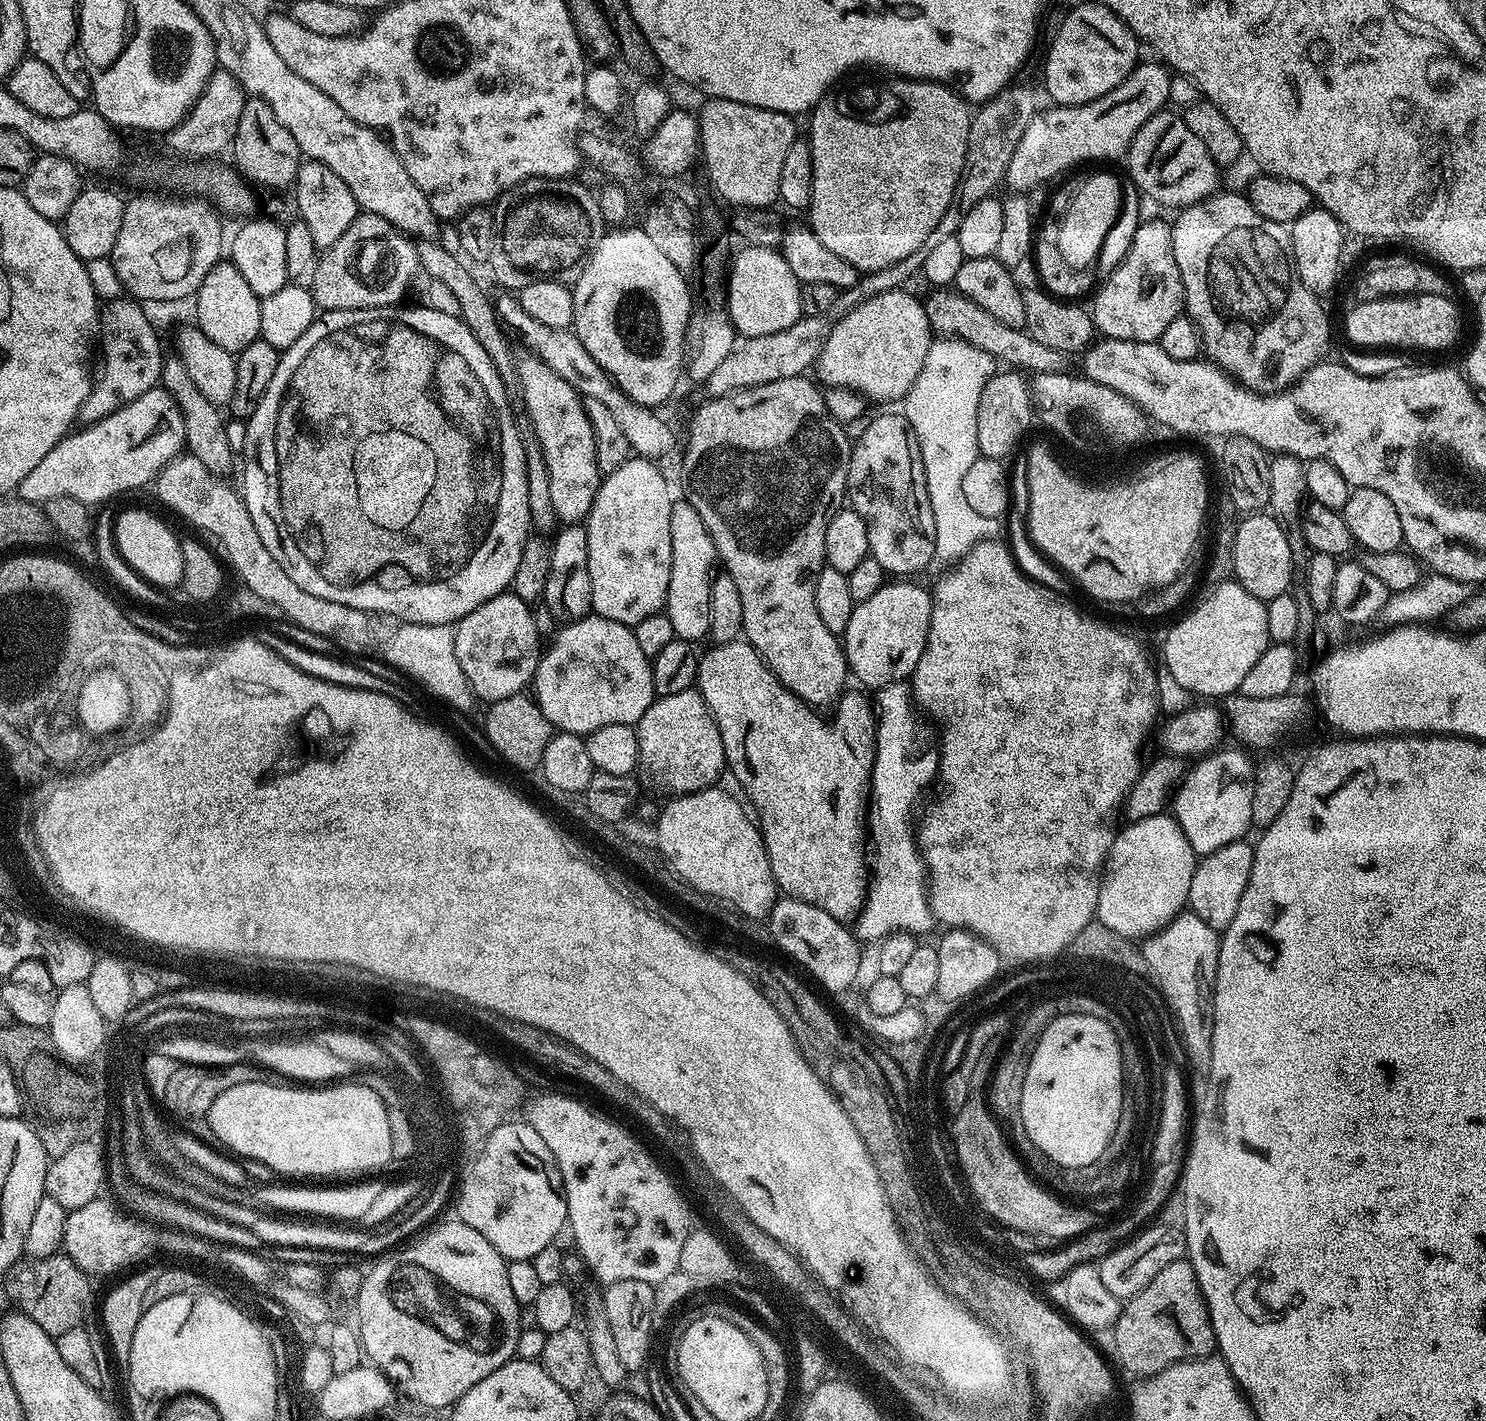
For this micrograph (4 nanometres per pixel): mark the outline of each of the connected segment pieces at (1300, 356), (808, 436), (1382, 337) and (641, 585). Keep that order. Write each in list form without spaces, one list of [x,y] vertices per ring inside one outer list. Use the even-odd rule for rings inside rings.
[[[1217,191],[1207,200],[1200,200],[1197,204],[1190,204],[1187,208],[1179,209],[1177,220],[1171,221],[1172,245],[1174,246],[1174,262],[1180,271],[1180,281],[1184,287],[1184,308],[1189,320],[1196,326],[1202,352],[1205,357],[1221,371],[1227,373],[1237,385],[1251,388],[1253,392],[1273,394],[1291,388],[1301,376],[1316,364],[1325,359],[1324,351],[1328,348],[1328,316],[1320,305],[1321,297],[1310,291],[1296,272],[1292,262],[1292,233],[1287,227],[1278,222],[1264,220],[1254,206],[1250,206],[1247,195],[1236,192]]]
[[[807,375],[795,376],[794,378],[782,378],[778,382],[766,382],[762,386],[754,386],[753,388],[743,388],[737,392],[731,392],[729,396],[719,396],[717,400],[705,399],[704,405],[697,410],[692,416],[692,421],[688,424],[688,445],[684,448],[684,461],[680,464],[680,472],[684,475],[684,492],[683,495],[690,502],[690,506],[694,506],[694,510],[698,510],[699,516],[702,517],[702,522],[706,522],[706,530],[712,535],[712,541],[716,547],[716,555],[719,563],[724,564],[723,571],[730,578],[734,578],[734,586],[738,586],[738,594],[742,596],[742,622],[744,623],[744,630],[742,633],[743,639],[747,640],[759,656],[764,657],[764,662],[767,664],[768,669],[772,671],[775,676],[782,681],[784,685],[788,687],[791,692],[798,697],[800,700],[806,701],[807,704],[813,706],[821,706],[820,704],[829,704],[845,689],[844,683],[850,680],[850,673],[848,671],[848,660],[844,657],[844,649],[841,641],[835,636],[830,630],[826,630],[826,625],[822,623],[822,618],[818,615],[818,606],[814,606],[814,586],[816,585],[816,576],[819,572],[825,568],[826,561],[824,559],[824,551],[826,550],[826,530],[828,529],[828,523],[832,521],[834,513],[841,507],[840,503],[845,503],[846,493],[848,490],[848,463],[852,457],[852,446],[853,441],[848,440],[845,425],[840,424],[834,419],[824,406],[824,393],[815,383],[814,385],[808,381]]]
[[[1420,292],[1357,303],[1344,320],[1347,343],[1364,350],[1421,348],[1424,352],[1436,352],[1439,348],[1448,348],[1460,336],[1460,312],[1455,302],[1455,299],[1435,296],[1431,292]]]
[[[647,458],[625,460],[618,470],[601,479],[600,489],[586,517],[592,612],[629,626],[635,626],[642,618],[650,618],[656,612],[664,612],[668,603],[672,569],[670,510],[674,493],[668,489],[668,480],[660,473],[660,466]]]

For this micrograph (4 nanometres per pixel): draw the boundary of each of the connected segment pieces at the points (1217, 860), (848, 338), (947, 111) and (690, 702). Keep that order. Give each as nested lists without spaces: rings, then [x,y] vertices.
[[[1241,838],[1214,850],[1208,856],[1199,857],[1194,878],[1190,878],[1187,907],[1218,934],[1223,934],[1230,922],[1234,922],[1234,914],[1238,914],[1238,902],[1242,902],[1242,890],[1246,890],[1246,882],[1250,882],[1256,849],[1248,842]]]
[[[900,286],[889,287],[884,293],[866,298],[829,327],[814,363],[821,385],[849,388],[868,402],[903,401],[934,339],[924,300],[903,290]]]
[[[884,79],[888,80],[882,81],[881,84],[852,84],[849,88],[837,87],[835,90],[830,90],[812,109],[810,113],[812,121],[809,122],[806,133],[812,155],[812,201],[808,203],[806,209],[807,223],[827,250],[838,254],[838,258],[850,262],[850,266],[854,266],[860,274],[908,262],[916,251],[919,253],[923,249],[926,238],[930,238],[934,226],[938,226],[942,214],[946,214],[950,198],[954,198],[954,186],[958,182],[966,158],[966,142],[973,117],[969,105],[947,84],[936,84],[932,80]]]
[[[687,688],[682,694],[657,696],[634,727],[640,755],[639,771],[644,771],[645,778],[658,791],[665,792],[665,797],[688,796],[711,788],[720,775],[725,775],[722,734],[699,691]]]

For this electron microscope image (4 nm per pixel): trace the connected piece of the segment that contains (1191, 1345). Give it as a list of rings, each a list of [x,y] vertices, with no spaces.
[[[1188,1259],[1175,1260],[1166,1266],[1166,1270],[1158,1270],[1154,1278],[1150,1278],[1150,1286],[1146,1286],[1136,1296],[1131,1296],[1121,1307],[1120,1316],[1116,1319],[1110,1335],[1116,1343],[1116,1356],[1132,1372],[1151,1374],[1160,1372],[1177,1364],[1179,1360],[1199,1360],[1202,1356],[1211,1356],[1217,1351],[1216,1335],[1210,1322],[1208,1304],[1194,1274],[1194,1266]]]

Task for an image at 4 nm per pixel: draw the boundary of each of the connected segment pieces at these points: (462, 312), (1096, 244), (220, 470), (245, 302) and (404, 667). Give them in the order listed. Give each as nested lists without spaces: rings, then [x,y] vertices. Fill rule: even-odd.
[[[432,238],[421,239],[416,244],[416,253],[420,259],[423,275],[425,272],[430,279],[444,284],[445,290],[456,299],[456,304],[460,307],[458,309],[460,319],[470,330],[470,334],[474,334],[474,338],[478,338],[478,346],[482,346],[482,350],[486,350],[494,370],[498,370],[504,387],[509,390],[515,389],[519,383],[516,374],[517,363],[515,358],[512,358],[507,342],[508,338],[504,334],[505,327],[502,325],[500,316],[497,315],[497,305],[484,293],[483,286],[472,277],[471,270],[467,268],[469,265],[459,255],[442,250],[440,243]]]
[[[1096,172],[1089,180],[1081,182],[1077,192],[1071,193],[1066,214],[1058,221],[1057,228],[1060,229],[1054,232],[1058,250],[1062,250],[1062,258],[1066,258],[1069,266],[1091,269],[1097,263],[1106,234],[1120,214],[1123,202],[1121,183],[1121,177],[1111,176],[1108,172]]]
[[[168,358],[164,361],[164,369],[160,371],[160,384],[178,402],[180,413],[184,418],[184,442],[187,451],[206,470],[221,478],[227,477],[227,472],[232,468],[234,453],[230,450],[230,442],[226,439],[226,416],[223,416],[221,409],[215,404],[206,402],[206,398],[198,391],[198,386],[186,374],[186,368],[182,362],[175,358]]]
[[[230,262],[215,264],[206,278],[202,278],[202,286],[196,292],[194,303],[196,303],[195,323],[210,338],[210,342],[215,342],[217,346],[222,346],[222,350],[233,354],[239,354],[246,350],[254,341],[260,339],[260,323],[262,314],[260,313],[261,297],[250,290],[246,278],[238,274],[238,270]]]
[[[400,624],[384,644],[383,659],[395,667],[399,673],[408,674],[416,684],[421,684],[432,696],[437,696],[444,704],[468,712],[474,705],[472,687],[462,674],[462,666],[454,654],[454,630],[442,624]]]

